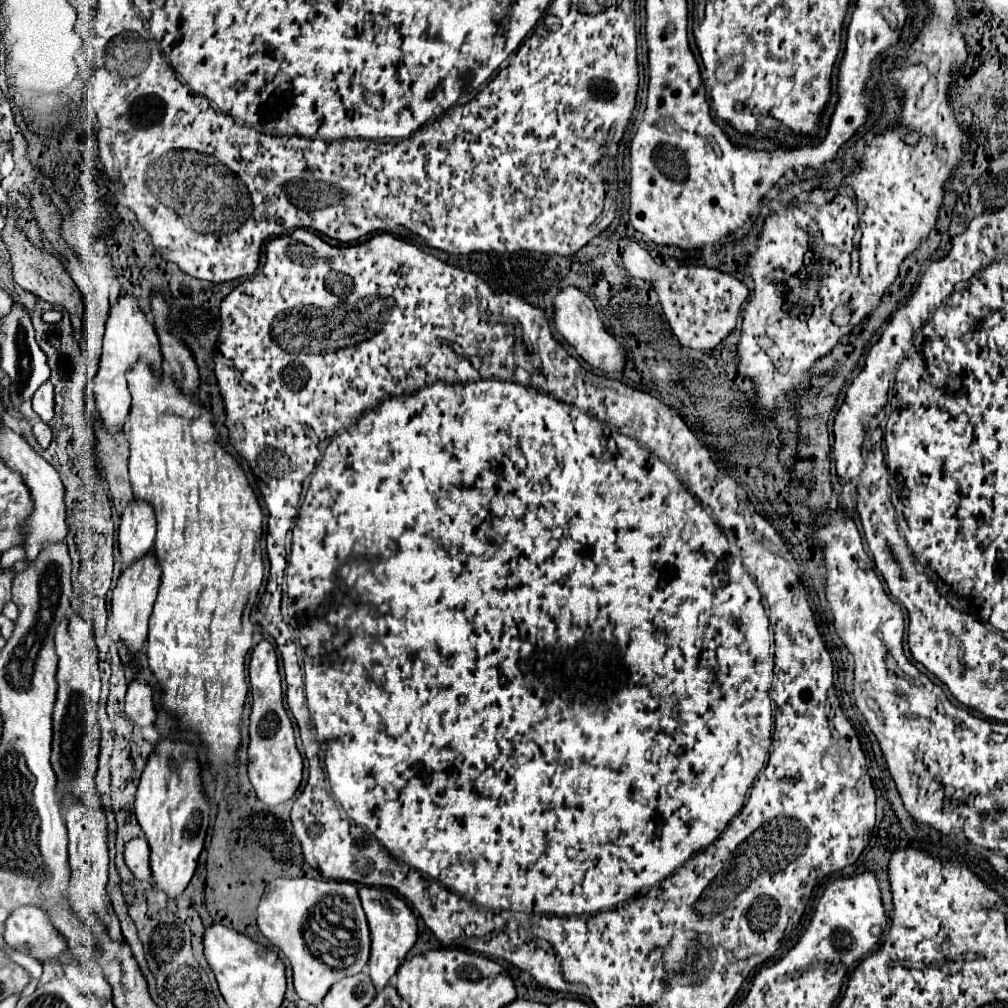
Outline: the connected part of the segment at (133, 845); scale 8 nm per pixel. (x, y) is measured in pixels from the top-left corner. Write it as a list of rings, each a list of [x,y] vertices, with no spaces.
[[[132,839],[126,843],[126,851],[124,851],[124,859],[128,869],[140,879],[146,881],[150,885],[154,885],[152,873],[150,873],[150,847],[146,843],[146,839]]]

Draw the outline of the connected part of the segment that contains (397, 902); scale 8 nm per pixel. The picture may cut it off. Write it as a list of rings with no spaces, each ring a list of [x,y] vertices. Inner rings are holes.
[[[360,887],[360,901],[368,917],[370,937],[372,937],[372,951],[370,951],[370,961],[368,961],[370,977],[376,989],[382,991],[388,985],[390,977],[396,975],[406,953],[414,947],[418,939],[418,925],[416,925],[416,917],[412,915],[410,907],[392,891],[378,889],[378,887]]]

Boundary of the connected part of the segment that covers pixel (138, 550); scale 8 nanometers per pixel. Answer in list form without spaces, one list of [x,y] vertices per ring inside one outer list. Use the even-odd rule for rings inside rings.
[[[132,499],[122,511],[122,523],[118,531],[122,565],[128,567],[132,561],[144,557],[156,537],[156,517],[154,507],[148,501]]]

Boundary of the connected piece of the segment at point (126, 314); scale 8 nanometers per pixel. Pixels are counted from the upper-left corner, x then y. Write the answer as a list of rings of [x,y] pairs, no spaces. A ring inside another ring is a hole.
[[[120,293],[116,303],[110,305],[108,309],[108,319],[106,319],[106,333],[104,333],[104,347],[102,347],[102,357],[100,357],[100,369],[98,375],[94,377],[94,399],[96,399],[96,409],[102,415],[102,421],[110,433],[116,433],[120,427],[124,427],[128,409],[130,409],[130,393],[126,385],[126,369],[138,361],[140,357],[146,357],[152,361],[154,369],[160,369],[160,343],[154,325],[146,319],[146,315],[140,311],[138,301],[130,293]]]

